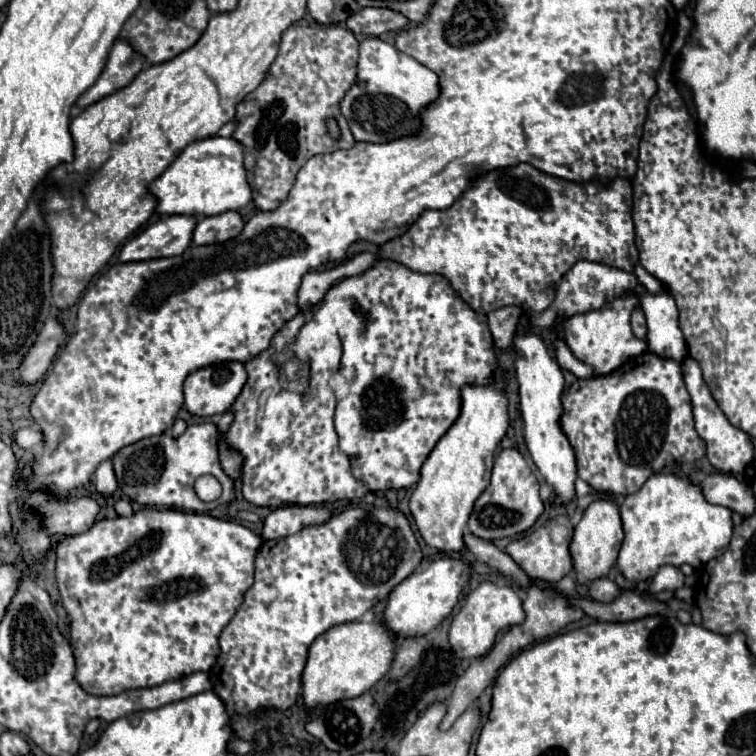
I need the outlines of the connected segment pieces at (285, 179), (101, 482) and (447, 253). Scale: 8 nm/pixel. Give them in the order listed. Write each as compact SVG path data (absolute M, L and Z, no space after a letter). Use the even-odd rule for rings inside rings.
M291 25L281 35L279 55L271 63L263 83L237 103L237 127L231 137L243 145L247 179L257 209L275 211L287 199L297 171L313 155L351 149L355 145L347 121L339 111L339 101L357 79L357 47L355 35L345 27ZM329 119L337 121L341 129L339 139L329 135Z
M103 461L97 471L95 471L95 479L93 479L95 487L99 493L103 495L113 495L115 489L117 489L117 479L115 479L115 473L113 473L113 465L111 461Z
M521 163L517 167L509 167L509 169L497 169L497 171L491 171L483 177L477 177L473 181L473 185L445 211L425 211L421 213L419 221L415 225L411 225L411 229L397 237L397 239L391 239L389 243L385 243L381 249L379 249L379 255L385 257L385 259L393 259L413 271L419 271L419 273L437 273L437 275L443 275L445 279L449 279L451 287L457 291L457 295L471 307L475 309L477 313L491 313L499 307L505 307L505 305L525 305L527 309L535 311L535 313L541 313L543 309L547 309L555 297L555 285L559 283L559 279L581 259L585 261L595 261L595 263L605 263L605 265L611 265L615 269L621 269L621 271L633 271L635 265L639 263L639 251L635 247L635 229L633 229L633 219L631 219L631 197L633 197L633 189L631 189L631 181L623 179L623 177L617 177L615 181L611 181L611 185L603 187L603 201L597 201L597 195L591 195L587 197L583 185L579 183L573 183L573 181L565 181L565 179L559 179L559 177L553 177L553 175L547 175L539 169L535 169L533 165L529 163ZM531 183L533 183L533 199L515 199L515 197L531 197ZM583 203L595 203L599 205L601 209L597 213L591 213L589 209L585 209Z

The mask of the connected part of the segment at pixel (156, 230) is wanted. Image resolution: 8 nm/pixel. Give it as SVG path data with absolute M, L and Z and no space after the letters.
M189 215L163 217L127 241L119 251L119 261L149 261L181 255L191 243L195 223L195 217Z

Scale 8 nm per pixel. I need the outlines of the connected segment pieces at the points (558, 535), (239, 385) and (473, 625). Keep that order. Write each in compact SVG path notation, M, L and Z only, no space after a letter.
M557 515L553 519L549 519L543 527L513 539L507 547L505 553L529 575L529 577L539 577L539 579L547 579L547 581L559 581L563 575L567 575L573 569L573 561L571 561L571 553L569 553L569 543L573 537L573 525L569 523L569 519L565 515Z
M227 361L227 363L203 367L195 373L191 373L185 379L185 385L183 385L183 389L185 389L185 409L193 415L199 415L199 417L223 415L225 411L231 409L231 405L235 403L235 397L239 397L245 381L247 381L247 373L245 373L243 363Z
M483 581L483 583L479 583L477 589L473 589L467 595L463 607L453 617L453 623L451 623L451 629L449 629L451 649L455 651L455 655L459 659L481 657L481 655L485 655L493 647L495 637L497 637L497 633L501 629L505 629L509 625L523 623L523 619L525 619L525 611L523 611L521 599L513 591L513 587L509 587L509 585L495 585L491 581Z

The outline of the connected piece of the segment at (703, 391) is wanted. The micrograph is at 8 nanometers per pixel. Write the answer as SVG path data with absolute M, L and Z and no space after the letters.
M691 357L685 359L683 363L683 373L685 373L685 385L687 391L691 395L691 405L693 405L693 417L695 417L695 429L697 433L707 441L707 459L711 461L711 465L719 471L725 473L743 473L745 467L753 461L753 445L747 433L743 433L741 429L733 427L727 417L723 415L723 411L717 407L715 399L711 397L709 387L705 385L703 377L701 377L701 369L697 365L697 361L693 361Z

